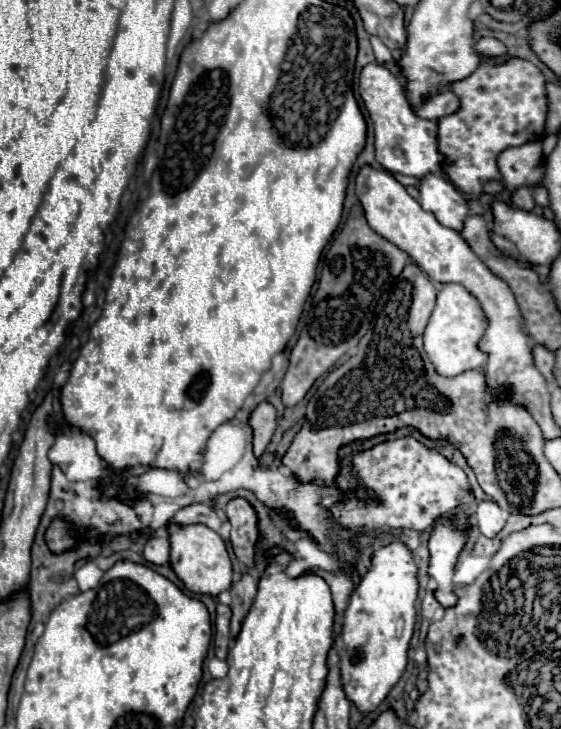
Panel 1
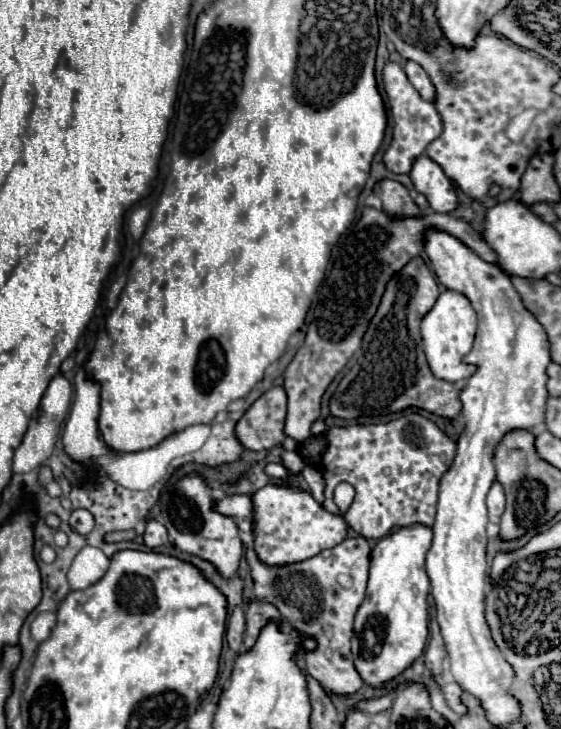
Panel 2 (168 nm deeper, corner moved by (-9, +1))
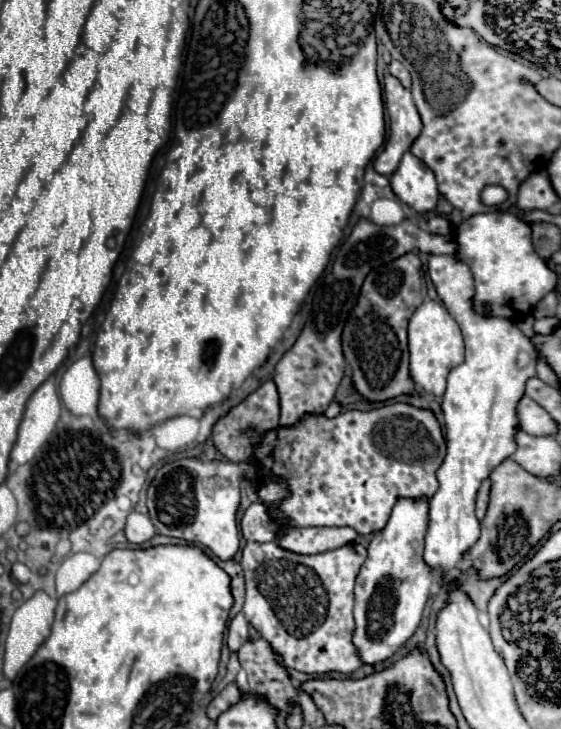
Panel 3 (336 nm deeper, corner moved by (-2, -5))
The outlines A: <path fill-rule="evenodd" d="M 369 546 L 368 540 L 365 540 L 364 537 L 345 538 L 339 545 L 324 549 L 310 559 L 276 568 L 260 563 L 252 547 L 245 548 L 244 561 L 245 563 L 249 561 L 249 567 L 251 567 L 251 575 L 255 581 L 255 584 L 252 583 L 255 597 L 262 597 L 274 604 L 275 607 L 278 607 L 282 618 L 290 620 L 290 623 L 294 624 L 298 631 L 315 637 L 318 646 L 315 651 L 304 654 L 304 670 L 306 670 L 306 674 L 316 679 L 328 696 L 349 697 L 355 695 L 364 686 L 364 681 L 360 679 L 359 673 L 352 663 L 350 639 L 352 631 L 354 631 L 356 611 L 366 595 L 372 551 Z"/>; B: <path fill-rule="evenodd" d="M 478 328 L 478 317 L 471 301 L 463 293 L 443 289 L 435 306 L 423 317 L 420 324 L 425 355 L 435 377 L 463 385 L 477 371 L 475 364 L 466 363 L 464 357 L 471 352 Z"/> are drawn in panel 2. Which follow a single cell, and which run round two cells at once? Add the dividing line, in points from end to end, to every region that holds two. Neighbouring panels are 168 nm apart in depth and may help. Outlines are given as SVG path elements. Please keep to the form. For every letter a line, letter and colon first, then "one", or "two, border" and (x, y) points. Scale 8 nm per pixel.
A: one
B: one

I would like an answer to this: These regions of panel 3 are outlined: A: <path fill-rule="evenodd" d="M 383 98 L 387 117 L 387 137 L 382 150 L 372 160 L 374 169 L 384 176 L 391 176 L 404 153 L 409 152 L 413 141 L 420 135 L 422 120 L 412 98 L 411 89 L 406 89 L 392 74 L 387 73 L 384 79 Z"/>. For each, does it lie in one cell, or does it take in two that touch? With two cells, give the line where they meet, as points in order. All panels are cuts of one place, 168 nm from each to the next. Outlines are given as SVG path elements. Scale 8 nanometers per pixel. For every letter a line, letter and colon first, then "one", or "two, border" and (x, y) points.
A: one

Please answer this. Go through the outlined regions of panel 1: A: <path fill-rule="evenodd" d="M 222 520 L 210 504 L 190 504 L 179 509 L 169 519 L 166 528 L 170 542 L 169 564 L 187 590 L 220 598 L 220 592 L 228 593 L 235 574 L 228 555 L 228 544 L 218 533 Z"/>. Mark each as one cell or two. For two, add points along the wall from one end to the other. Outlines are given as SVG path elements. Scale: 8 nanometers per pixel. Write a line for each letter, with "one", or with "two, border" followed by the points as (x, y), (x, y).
A: two, border (169, 523), (175, 522), (182, 525), (187, 523), (204, 523), (217, 531)

